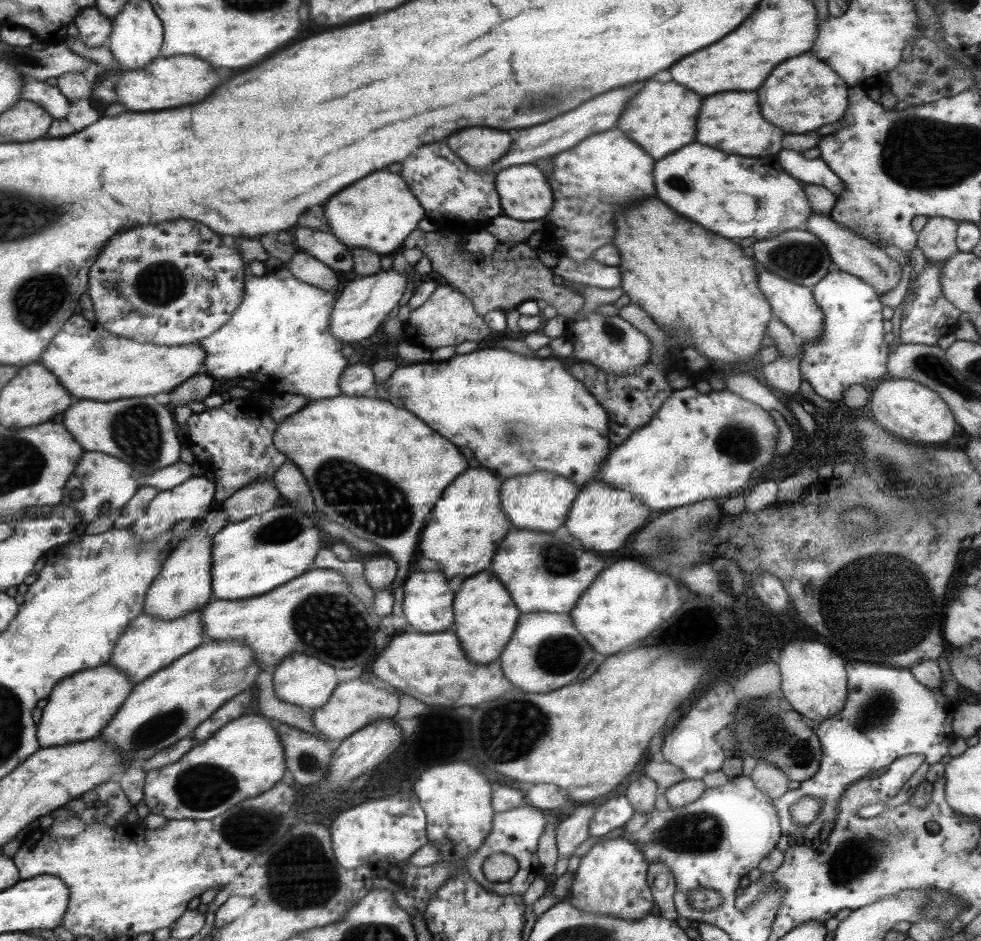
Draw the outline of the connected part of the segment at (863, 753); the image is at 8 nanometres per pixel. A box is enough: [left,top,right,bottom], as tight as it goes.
[772,662,959,843]

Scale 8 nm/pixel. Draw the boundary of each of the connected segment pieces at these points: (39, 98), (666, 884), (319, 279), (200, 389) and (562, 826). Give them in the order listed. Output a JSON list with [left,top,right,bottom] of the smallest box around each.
[[24,80,73,119],[647,862,677,920],[284,251,338,292],[170,372,215,408],[558,804,598,858]]

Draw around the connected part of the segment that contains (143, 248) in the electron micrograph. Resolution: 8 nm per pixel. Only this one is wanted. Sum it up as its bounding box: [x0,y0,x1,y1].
[91,220,244,345]

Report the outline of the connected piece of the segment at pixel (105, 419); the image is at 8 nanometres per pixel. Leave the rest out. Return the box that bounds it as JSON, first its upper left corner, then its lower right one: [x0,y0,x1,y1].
[66,396,182,474]

